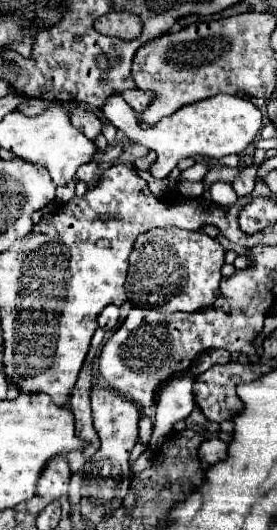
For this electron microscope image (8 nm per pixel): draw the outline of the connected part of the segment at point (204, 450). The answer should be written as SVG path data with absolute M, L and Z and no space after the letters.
M208 438L200 444L198 448L198 456L200 456L200 462L206 464L206 466L212 466L214 462L226 458L226 450L228 450L228 444L222 442L220 438Z

